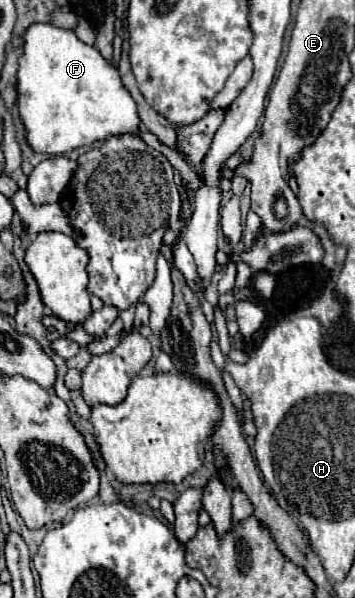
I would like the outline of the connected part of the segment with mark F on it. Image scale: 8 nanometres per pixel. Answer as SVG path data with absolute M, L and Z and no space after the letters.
M34 23L24 33L24 55L18 63L18 107L32 149L42 153L66 153L76 147L88 147L96 141L104 141L110 135L140 135L138 107L122 85L116 65L106 61L96 47L82 43L74 31Z

